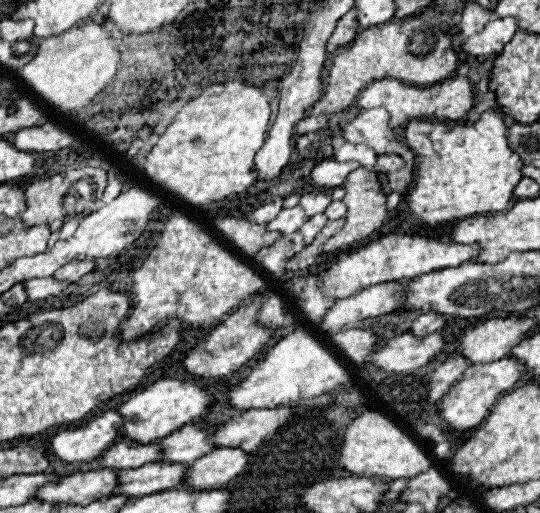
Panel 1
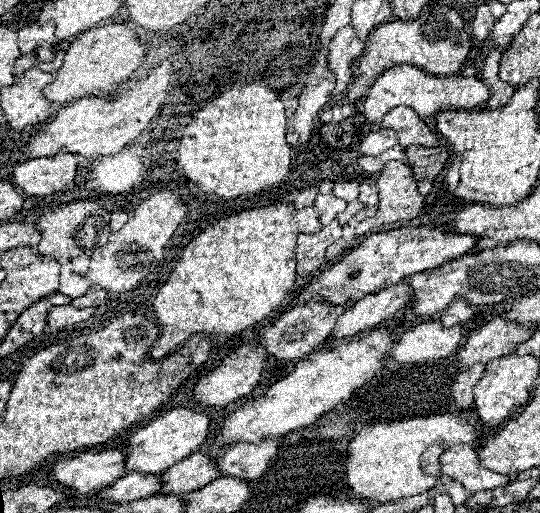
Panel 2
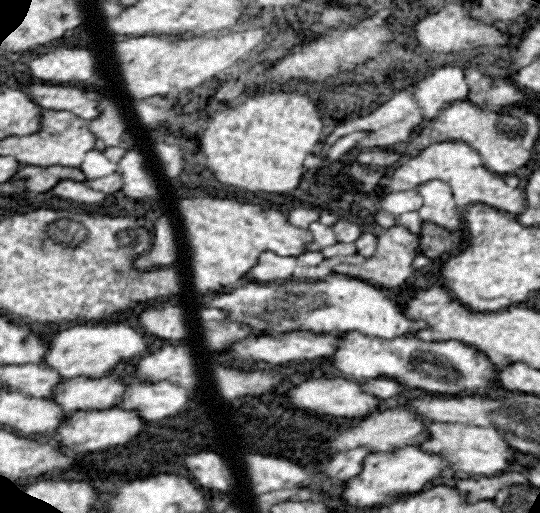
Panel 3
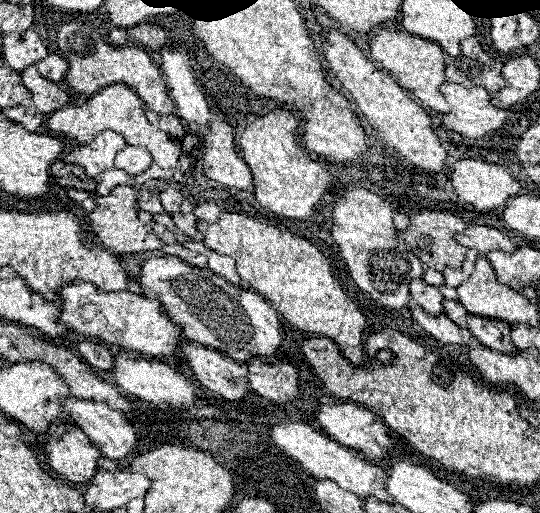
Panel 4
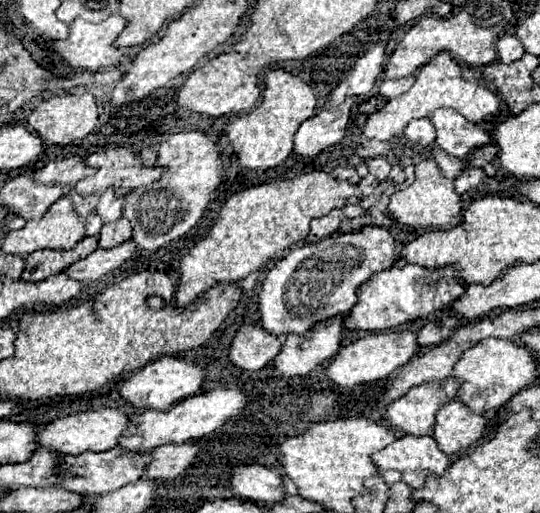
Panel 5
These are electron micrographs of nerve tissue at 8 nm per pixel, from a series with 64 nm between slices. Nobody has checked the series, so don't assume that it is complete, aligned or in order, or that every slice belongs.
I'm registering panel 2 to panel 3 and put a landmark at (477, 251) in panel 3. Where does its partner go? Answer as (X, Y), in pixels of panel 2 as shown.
(474, 153)

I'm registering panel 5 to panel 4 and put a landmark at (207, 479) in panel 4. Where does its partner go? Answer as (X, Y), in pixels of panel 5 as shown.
(315, 450)

